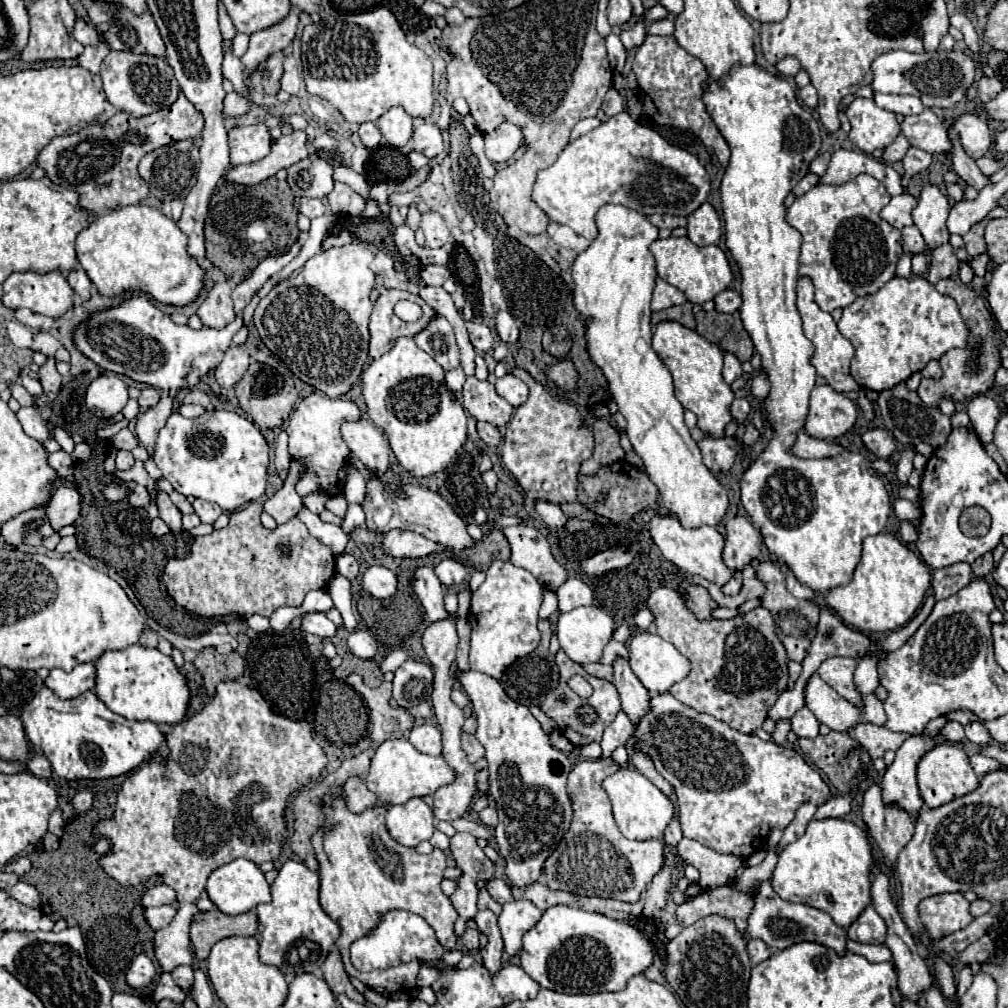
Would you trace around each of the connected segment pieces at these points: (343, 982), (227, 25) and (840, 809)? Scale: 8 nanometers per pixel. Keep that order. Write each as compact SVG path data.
M331 951L331 953L329 953L329 957L327 957L327 961L323 963L321 971L323 971L323 977L325 977L325 981L327 981L327 985L329 985L329 989L331 989L333 993L345 993L349 999L353 999L353 1001L357 1001L357 1003L363 1003L363 1001L365 1001L363 995L351 985L349 977L347 977L347 973L345 973L345 967L343 967L341 953L339 953L339 951Z
M219 3L219 25L221 25L221 33L223 33L223 39L225 41L233 41L233 37L237 35L237 29L233 27L229 15L225 13L225 7L223 3Z
M837 795L831 797L827 803L819 805L815 819L829 819L829 817L845 817L851 811L851 795Z

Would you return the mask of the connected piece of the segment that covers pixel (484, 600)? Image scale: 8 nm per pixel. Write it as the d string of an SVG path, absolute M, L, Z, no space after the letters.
M493 561L487 569L487 579L471 597L467 615L471 623L471 669L499 679L499 673L503 673L511 661L531 653L539 645L537 613L541 603L543 587L527 569L511 565L511 561Z

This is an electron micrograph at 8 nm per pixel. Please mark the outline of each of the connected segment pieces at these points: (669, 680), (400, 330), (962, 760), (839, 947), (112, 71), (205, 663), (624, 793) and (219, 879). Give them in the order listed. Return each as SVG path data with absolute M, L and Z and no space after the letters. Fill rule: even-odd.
M649 631L635 633L629 639L627 649L629 649L629 665L631 665L633 673L639 677L643 687L651 693L667 693L671 685L685 679L687 673L691 671L691 663L687 661L687 657L683 657L669 641L661 639L659 635L653 635Z
M383 289L379 299L375 301L371 319L369 319L369 357L371 359L379 359L383 353L387 353L387 349L391 349L391 345L395 343L397 337L415 337L415 333L419 333L419 329L423 329L423 325L427 325L427 321L435 317L435 311L419 297L419 295L411 295L407 291L399 291L399 289ZM399 299L409 299L413 303L417 303L423 309L423 317L415 323L405 323L401 321L395 313L393 313L393 305Z
M937 743L917 763L917 785L927 807L941 807L957 797L971 793L979 785L979 777L973 773L969 757L963 749L949 743Z
M763 881L757 887L757 899L755 899L755 909L751 913L751 921L749 921L749 927L747 927L747 937L763 939L767 945L771 945L773 951L783 951L783 949L787 949L787 947L791 947L795 943L811 941L811 943L819 943L819 945L831 947L837 955L845 955L847 953L845 929L837 927L833 923L833 919L829 917L829 913L825 913L821 909L813 909L809 905L783 901L773 891L771 881Z
M109 51L109 55L101 63L101 79L107 99L133 117L149 115L163 107L169 107L177 101L179 83L173 75L173 69L167 65L163 57L153 55L137 55L131 51Z
M211 647L199 651L193 665L195 665L199 677L203 679L203 687L207 691L207 695L215 695L215 687L221 679L223 681L237 679L243 675L243 669L245 669L245 661L237 651L219 655Z
M619 767L613 775L605 777L601 787L607 791L611 803L613 803L613 815L617 821L619 831L627 839L651 839L661 837L667 829L671 817L673 817L673 803L637 769L631 767Z
M235 859L235 861L215 869L215 873L211 873L211 877L207 881L207 893L209 893L209 899L217 905L217 909L227 915L239 915L239 913L251 911L259 903L271 901L269 883L265 881L263 871L247 859Z

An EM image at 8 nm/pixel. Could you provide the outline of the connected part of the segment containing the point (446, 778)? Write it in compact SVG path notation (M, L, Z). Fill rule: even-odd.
M399 737L399 739L389 739L377 747L365 781L367 787L373 793L377 793L383 803L397 805L397 803L407 803L411 797L433 795L439 787L453 783L455 777L457 773L449 767L449 763L441 755L437 757L423 755L409 743L407 737Z

